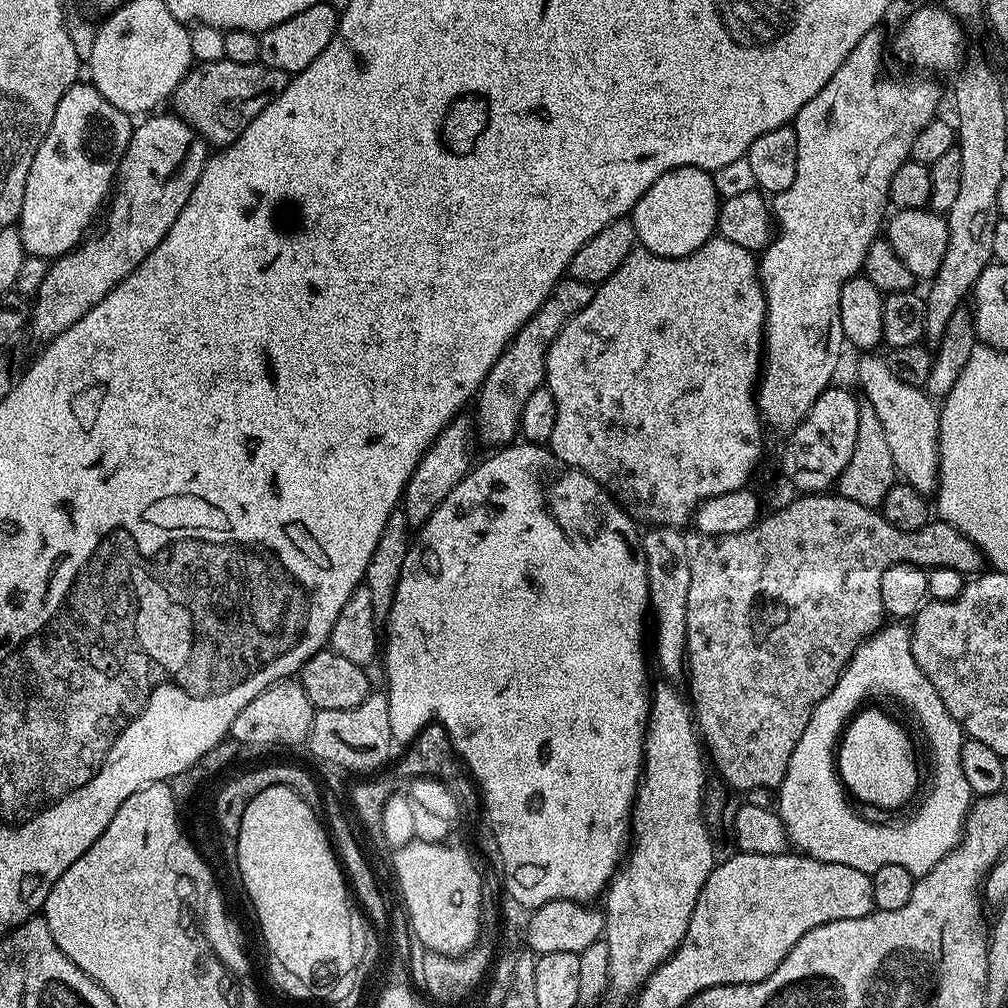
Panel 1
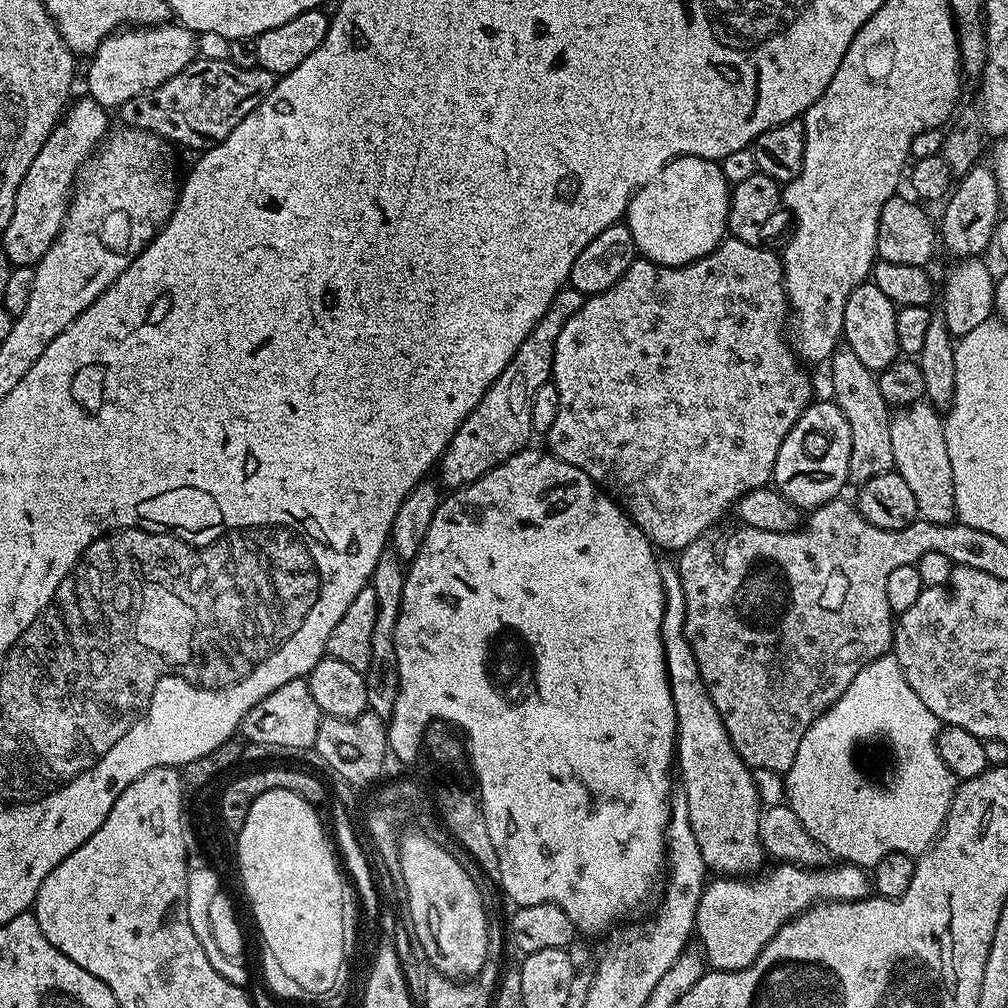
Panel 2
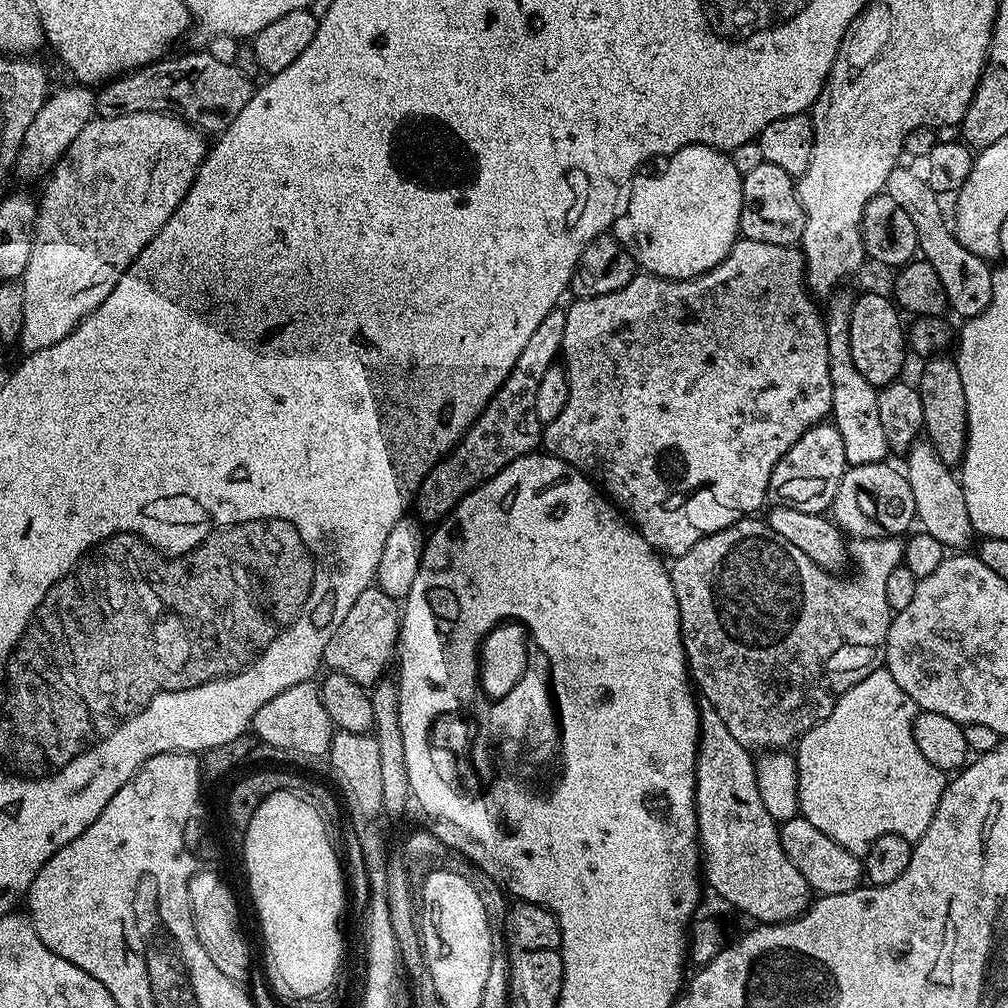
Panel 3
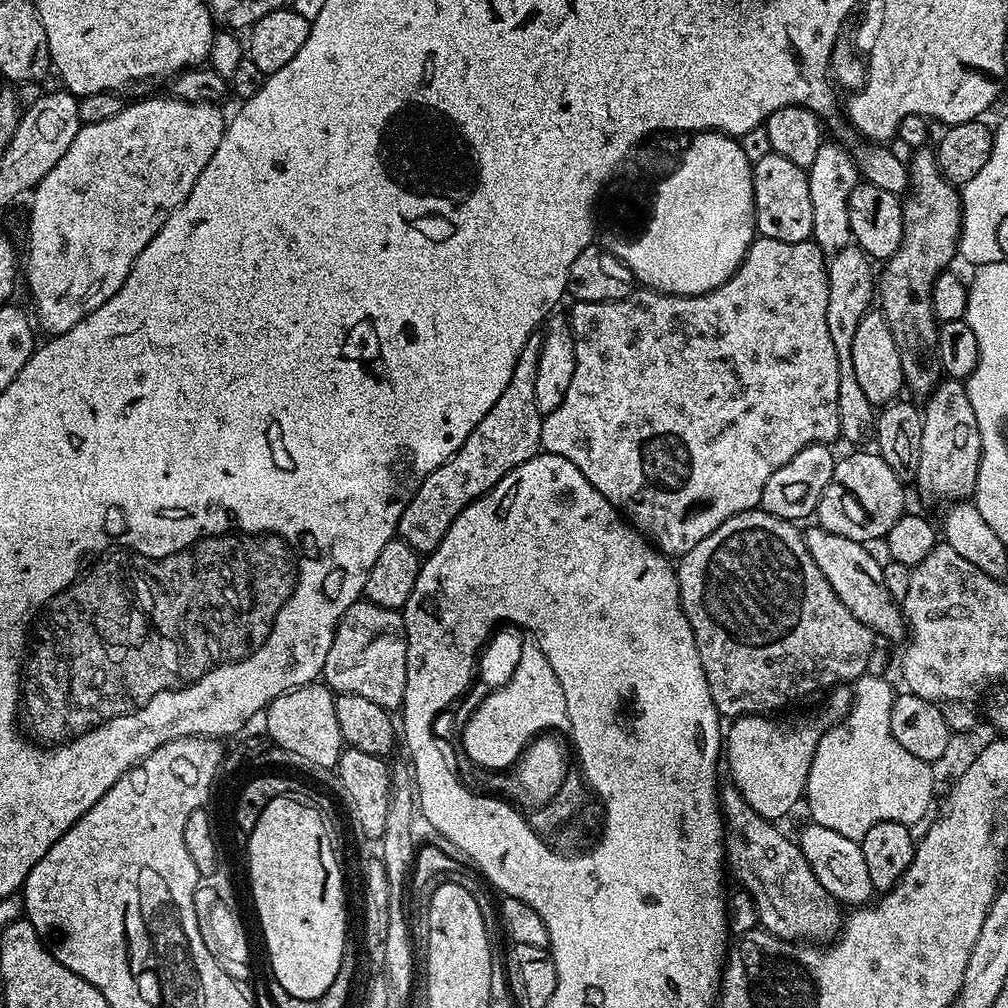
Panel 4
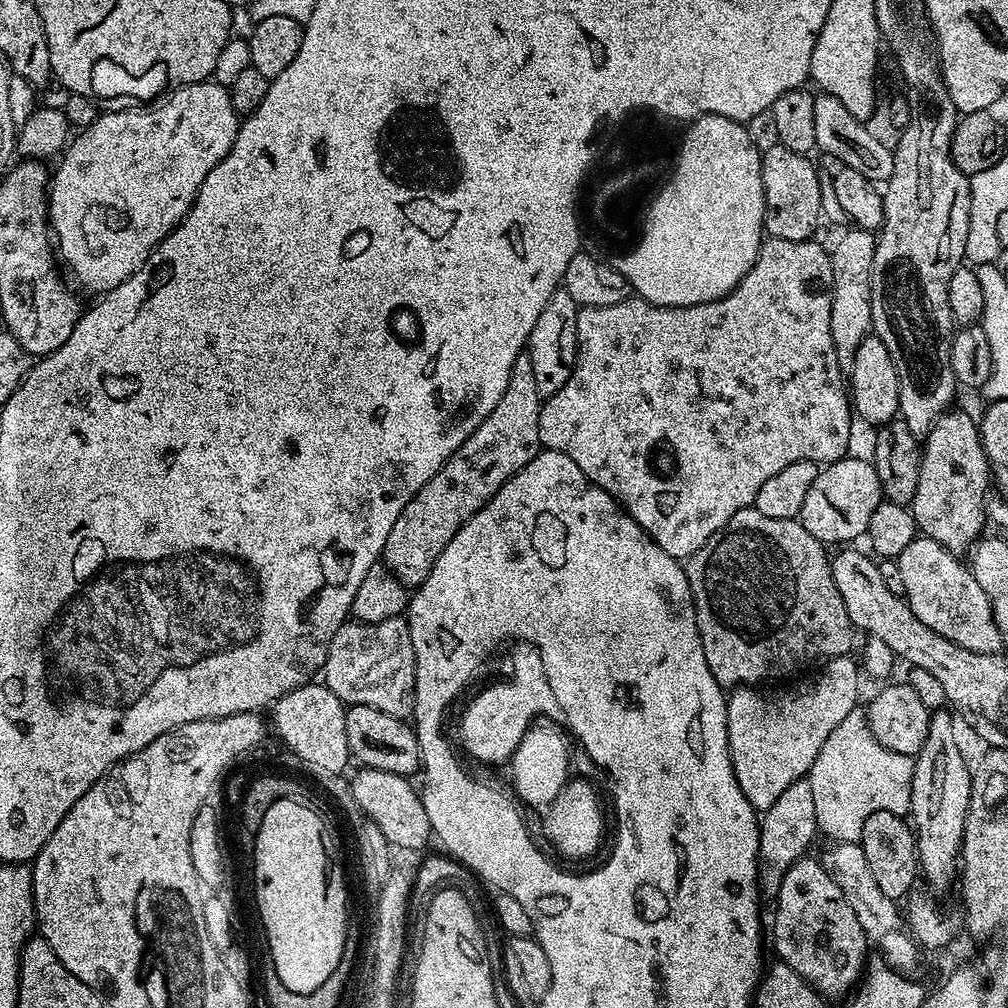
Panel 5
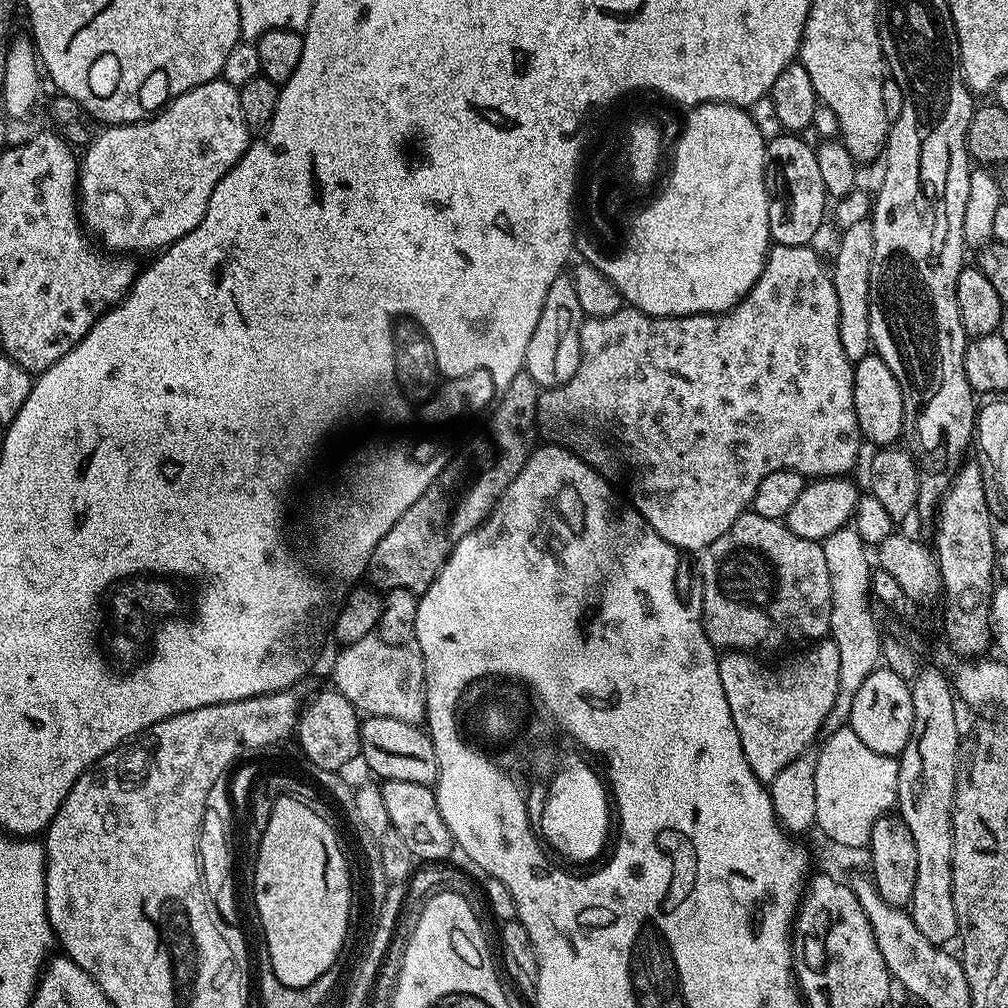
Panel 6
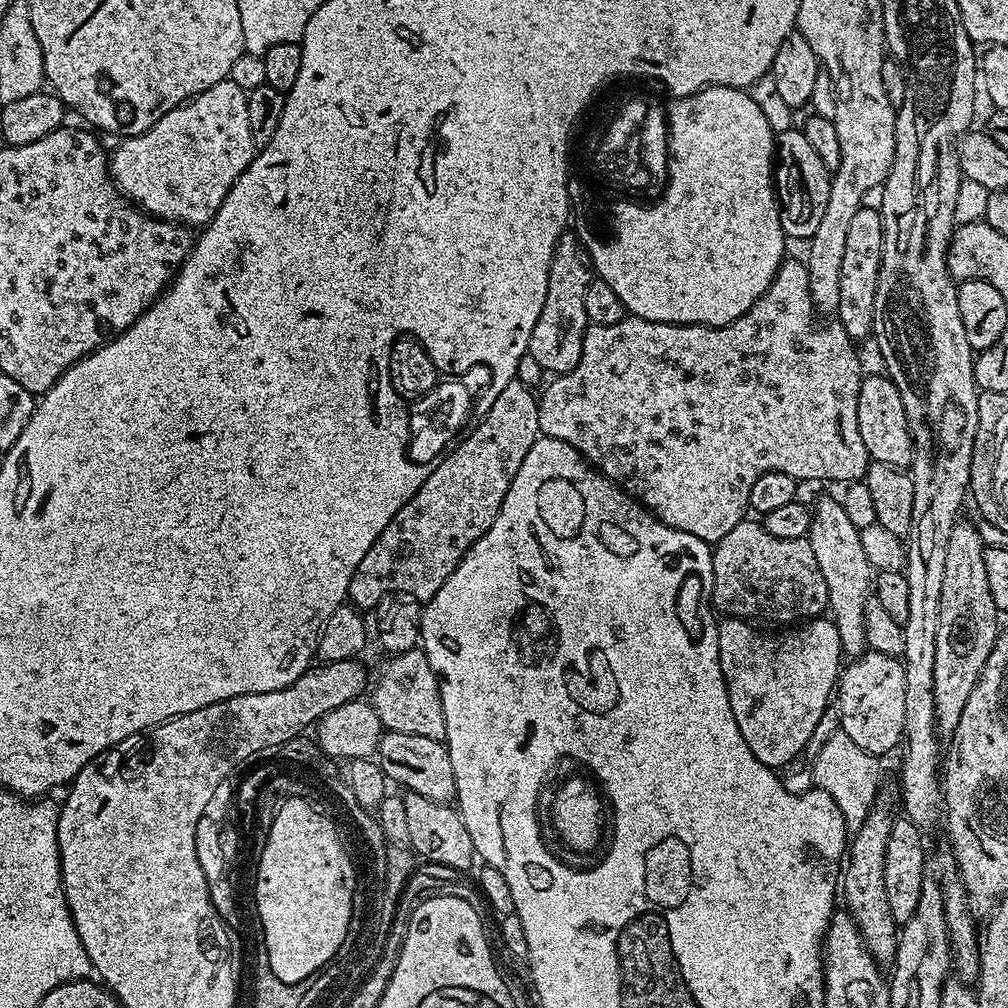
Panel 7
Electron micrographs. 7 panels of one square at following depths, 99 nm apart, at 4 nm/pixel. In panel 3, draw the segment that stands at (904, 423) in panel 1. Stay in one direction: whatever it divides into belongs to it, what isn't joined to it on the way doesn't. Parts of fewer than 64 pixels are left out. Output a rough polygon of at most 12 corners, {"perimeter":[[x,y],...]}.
{"perimeter":[[913,443],[906,475],[919,527],[945,549],[974,533],[959,475]]}

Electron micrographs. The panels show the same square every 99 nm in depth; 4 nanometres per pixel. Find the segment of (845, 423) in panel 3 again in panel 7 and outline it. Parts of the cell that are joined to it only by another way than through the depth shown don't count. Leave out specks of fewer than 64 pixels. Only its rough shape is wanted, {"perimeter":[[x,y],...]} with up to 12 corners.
{"perimeter":[[854,214],[835,319],[854,342],[872,336],[882,218]]}

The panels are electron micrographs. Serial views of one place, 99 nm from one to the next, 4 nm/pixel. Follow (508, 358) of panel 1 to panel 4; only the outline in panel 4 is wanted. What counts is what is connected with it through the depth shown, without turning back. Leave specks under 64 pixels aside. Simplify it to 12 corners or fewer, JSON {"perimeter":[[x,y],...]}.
{"perimeter":[[539,331],[470,438],[418,486],[399,539],[433,552],[450,522],[541,451]]}

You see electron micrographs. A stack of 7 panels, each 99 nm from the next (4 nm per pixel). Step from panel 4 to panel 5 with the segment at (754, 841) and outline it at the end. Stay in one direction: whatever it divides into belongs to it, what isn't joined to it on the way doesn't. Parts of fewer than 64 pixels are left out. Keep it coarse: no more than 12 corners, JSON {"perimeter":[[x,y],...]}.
{"perimeter":[[819,859],[789,866],[770,944],[847,997],[870,941]]}

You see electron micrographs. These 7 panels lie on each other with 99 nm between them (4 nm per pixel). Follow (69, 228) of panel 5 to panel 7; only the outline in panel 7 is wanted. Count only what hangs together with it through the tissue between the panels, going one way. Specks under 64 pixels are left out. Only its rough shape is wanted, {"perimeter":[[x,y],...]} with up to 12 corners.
{"perimeter":[[230,79],[110,152],[141,212],[214,218],[257,151]]}

